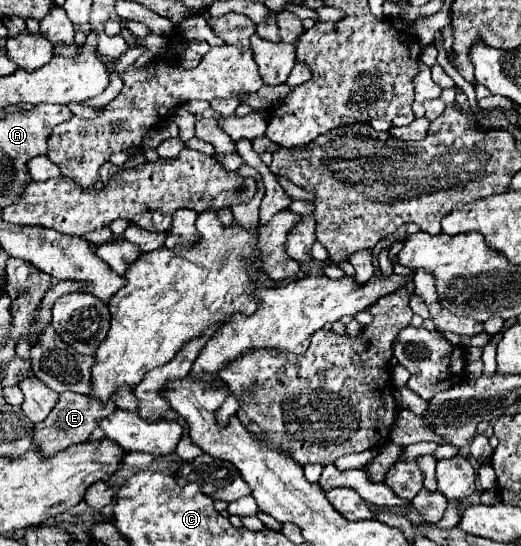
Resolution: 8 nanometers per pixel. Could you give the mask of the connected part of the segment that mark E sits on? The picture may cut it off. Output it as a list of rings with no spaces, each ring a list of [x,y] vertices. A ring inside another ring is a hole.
[[[63,392],[59,396],[57,406],[51,410],[51,414],[43,422],[35,424],[35,444],[39,446],[39,450],[45,456],[53,456],[61,450],[67,450],[73,444],[81,444],[97,428],[99,418],[107,418],[115,408],[117,408],[115,402],[107,402],[103,406],[99,400],[95,400],[91,396],[83,396],[83,394],[75,394],[75,392]]]

